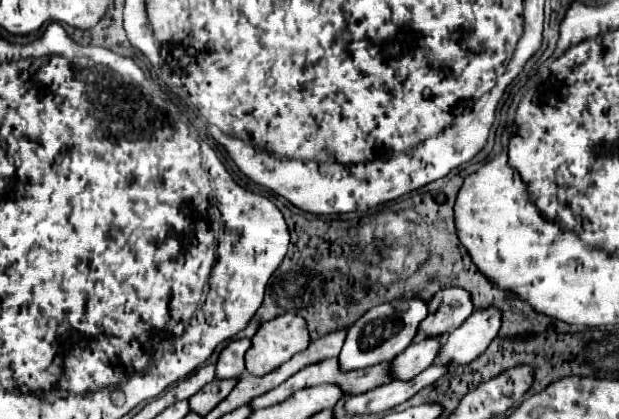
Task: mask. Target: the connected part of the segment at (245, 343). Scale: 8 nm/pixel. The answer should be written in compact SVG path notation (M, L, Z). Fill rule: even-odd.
M233 340L229 342L215 364L215 378L219 380L229 380L229 378L241 378L245 372L245 352L249 350L251 340Z

